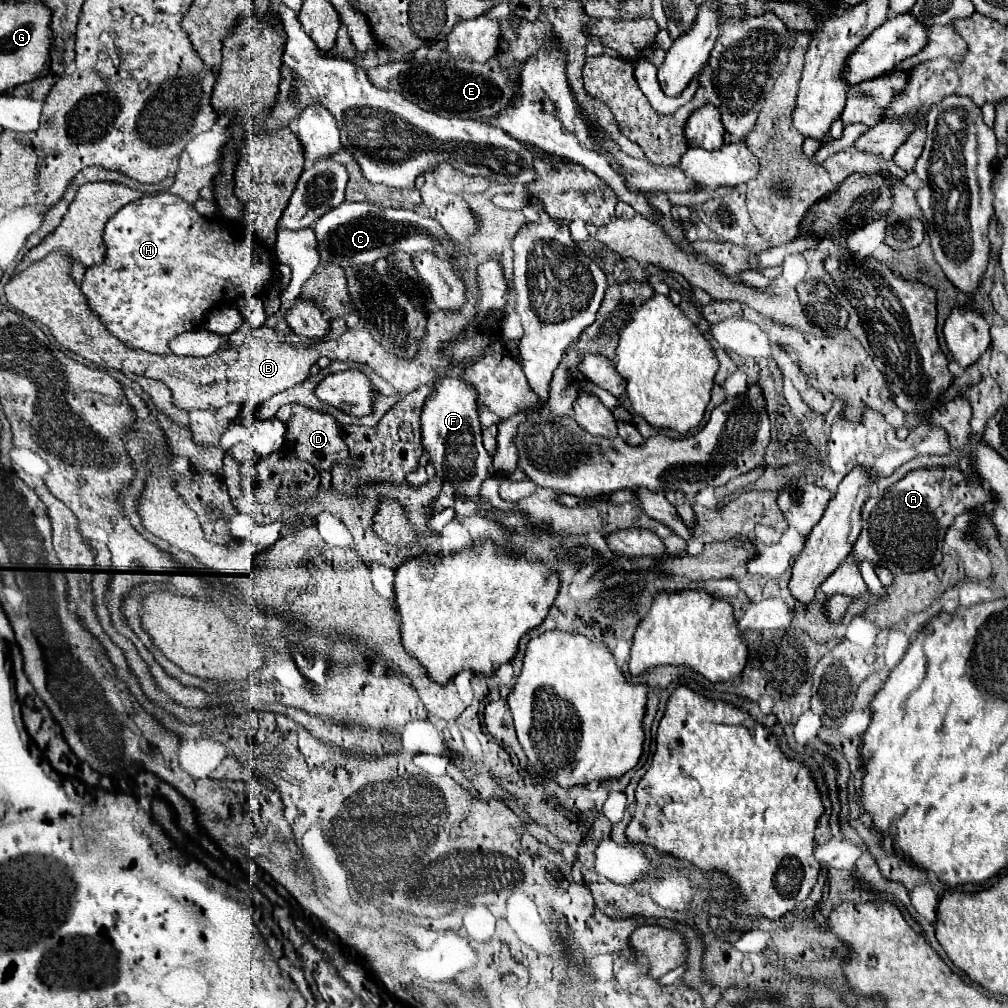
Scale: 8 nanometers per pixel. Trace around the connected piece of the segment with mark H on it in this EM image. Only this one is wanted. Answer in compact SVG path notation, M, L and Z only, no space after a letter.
M156 194L156 196L144 196L136 202L130 202L126 204L122 210L118 210L110 222L106 224L106 230L104 230L104 242L106 242L106 260L98 266L92 266L88 268L84 280L82 280L82 292L84 296L88 298L88 304L90 308L94 308L94 312L98 312L98 316L102 318L102 322L108 326L108 330L120 338L124 344L132 346L132 348L140 348L140 350L148 350L148 352L154 352L154 354L168 354L170 352L170 346L168 342L182 334L182 332L188 332L188 330L196 330L204 324L206 320L206 314L210 312L210 308L214 308L220 300L226 300L226 302L232 302L238 296L242 294L252 294L252 296L262 296L268 288L268 284L272 282L274 278L274 256L270 252L270 248L266 248L264 244L258 244L258 240L254 240L254 234L250 230L250 226L246 224L240 224L240 222L228 222L224 218L204 218L200 216L192 204L180 200L178 196L174 194Z

